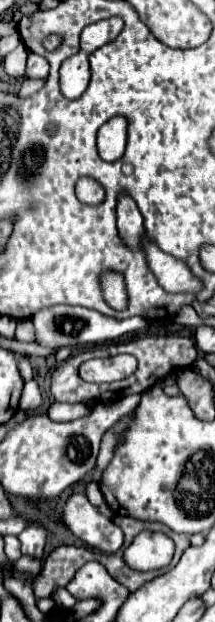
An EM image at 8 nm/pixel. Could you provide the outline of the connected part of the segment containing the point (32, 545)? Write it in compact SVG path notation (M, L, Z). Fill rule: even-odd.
M37 522L37 524L29 524L21 534L19 534L19 542L21 542L21 552L25 556L31 558L43 558L45 556L45 536L47 530Z

